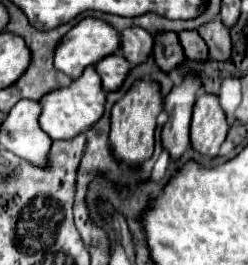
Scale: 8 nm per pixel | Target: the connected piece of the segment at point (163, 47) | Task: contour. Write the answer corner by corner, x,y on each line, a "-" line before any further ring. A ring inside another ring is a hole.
160,33
154,39
154,61
164,73
170,73
184,63
184,51
176,33

